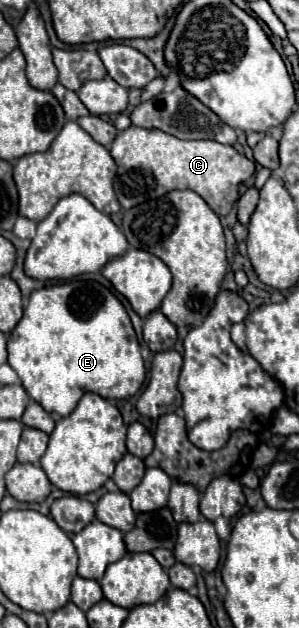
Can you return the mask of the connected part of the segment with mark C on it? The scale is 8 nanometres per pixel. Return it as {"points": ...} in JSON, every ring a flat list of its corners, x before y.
{"points":[[130,126,116,136,110,154,118,164,114,190,124,210,146,200,160,198,172,190,194,190,218,214,226,216,238,200,238,188,256,172,252,160,238,154,232,146,212,140,178,140,162,130,146,130]]}

